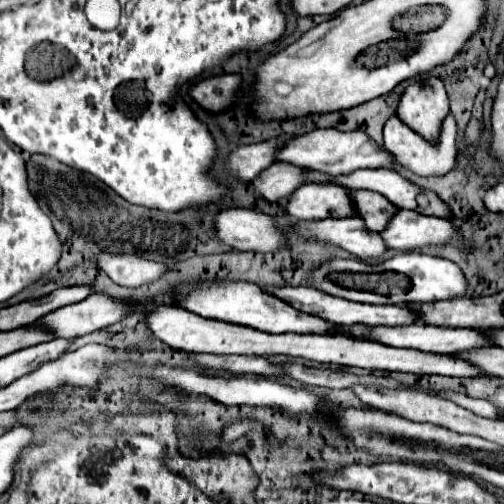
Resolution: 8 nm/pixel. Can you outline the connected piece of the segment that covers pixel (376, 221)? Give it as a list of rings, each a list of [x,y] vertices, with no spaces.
[[[353,190],[353,192],[349,192],[349,198],[351,198],[353,206],[357,208],[359,218],[365,222],[365,226],[371,232],[381,232],[381,228],[385,228],[385,224],[389,224],[389,216],[393,216],[393,212],[397,212],[397,208],[393,208],[393,204],[389,204],[389,200],[385,200],[377,192]]]

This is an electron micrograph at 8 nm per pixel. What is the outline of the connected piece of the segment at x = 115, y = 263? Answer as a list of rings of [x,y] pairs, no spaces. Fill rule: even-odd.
[[[99,252],[97,266],[121,286],[141,286],[157,280],[167,272],[165,264],[143,258],[141,254],[111,254]]]

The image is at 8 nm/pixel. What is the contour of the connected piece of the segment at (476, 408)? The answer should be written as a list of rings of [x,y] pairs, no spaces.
[[[441,392],[441,394],[437,394],[437,396],[445,398],[445,400],[453,400],[455,404],[459,404],[459,406],[471,410],[471,412],[477,414],[477,416],[483,416],[483,418],[499,418],[499,416],[497,416],[497,408],[493,408],[493,404],[489,404],[487,400],[473,400],[473,398],[469,398],[469,396],[459,396],[459,394],[455,394],[455,392]]]

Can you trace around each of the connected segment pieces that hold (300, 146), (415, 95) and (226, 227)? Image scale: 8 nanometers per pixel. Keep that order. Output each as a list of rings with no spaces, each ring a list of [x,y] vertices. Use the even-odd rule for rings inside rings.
[[[311,130],[307,134],[293,136],[289,142],[281,146],[281,150],[275,156],[275,162],[285,162],[293,164],[297,168],[305,170],[317,170],[317,172],[327,172],[329,176],[333,174],[349,174],[359,168],[383,168],[393,160],[385,150],[381,150],[365,132],[353,130],[353,132],[341,132],[341,130]]]
[[[439,76],[411,80],[401,94],[397,114],[423,138],[437,140],[441,120],[449,114],[449,96],[443,80]]]
[[[227,208],[215,216],[217,238],[233,250],[271,252],[285,246],[275,218],[247,208]]]

